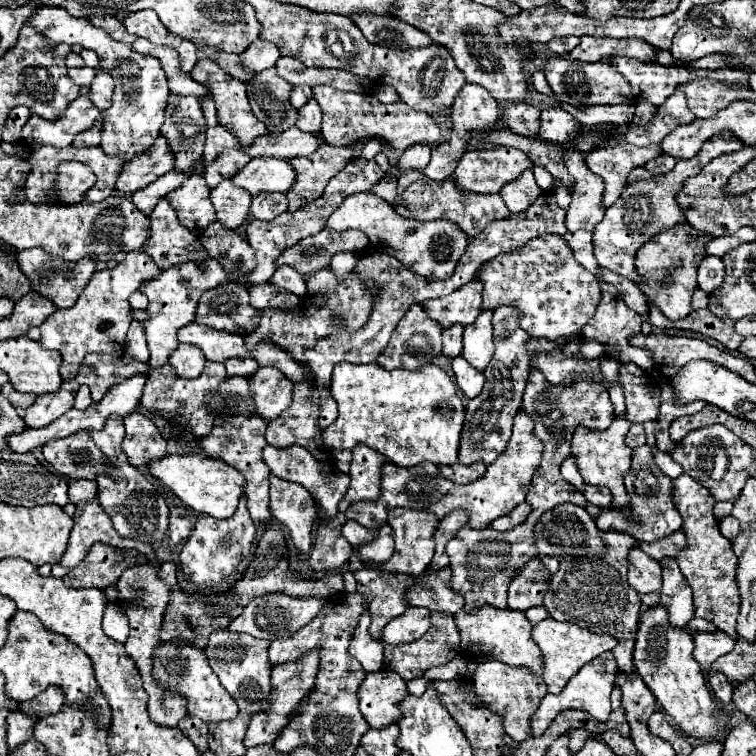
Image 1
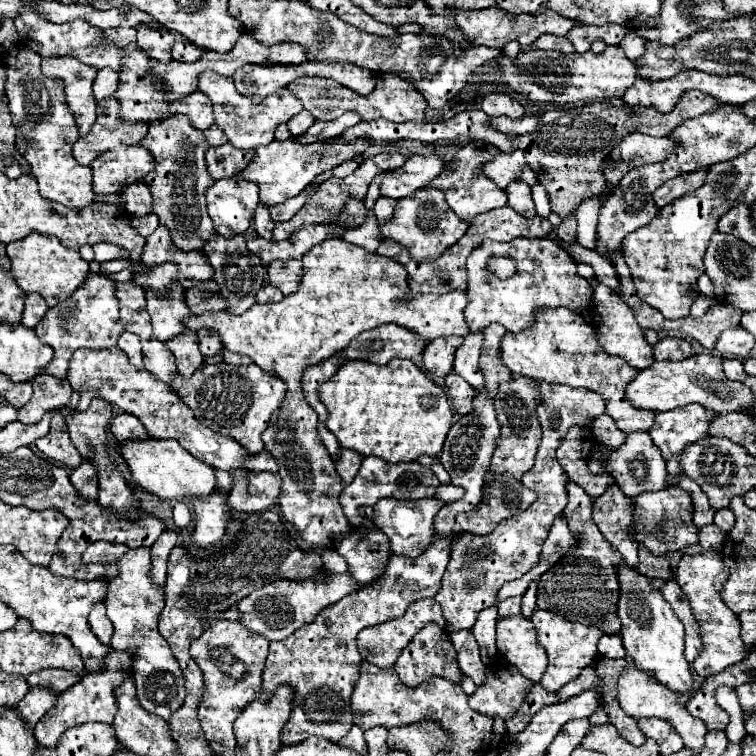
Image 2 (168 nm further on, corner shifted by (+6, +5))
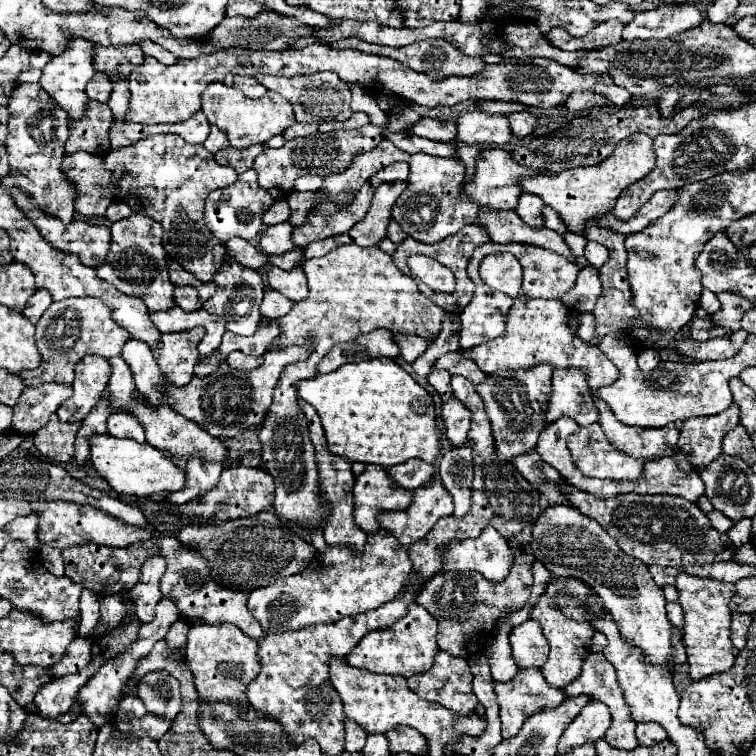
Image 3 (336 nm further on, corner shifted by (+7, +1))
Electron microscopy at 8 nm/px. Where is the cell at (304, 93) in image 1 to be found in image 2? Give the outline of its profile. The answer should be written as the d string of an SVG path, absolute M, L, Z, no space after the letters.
M203 72L199 76L199 90L203 94L207 94L213 102L213 112L215 112L215 124L227 134L229 142L235 148L257 148L261 144L269 144L273 140L273 132L281 122L289 122L295 114L299 114L303 110L301 102L287 90L277 90L275 94L267 96L261 102L253 102L247 96L239 94L233 86L233 78L229 76L221 76L215 72Z

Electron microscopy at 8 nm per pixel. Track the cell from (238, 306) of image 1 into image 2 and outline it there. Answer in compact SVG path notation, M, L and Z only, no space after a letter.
M205 280L205 282L199 282L197 286L189 288L185 292L185 302L193 314L225 310L225 302L217 294L217 282L215 280Z

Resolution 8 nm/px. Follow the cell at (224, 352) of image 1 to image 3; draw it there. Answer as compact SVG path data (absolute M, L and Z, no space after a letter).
M132 214L130 218L112 224L112 246L106 262L96 268L98 278L110 282L124 294L134 294L144 300L150 312L160 312L172 308L176 302L172 298L174 286L166 274L166 250L162 248L162 226L144 214Z

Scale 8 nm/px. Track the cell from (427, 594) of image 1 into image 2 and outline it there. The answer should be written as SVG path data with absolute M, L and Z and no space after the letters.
M461 532L435 536L429 548L417 558L403 558L393 554L387 562L383 582L377 580L373 586L365 586L363 590L345 596L341 602L323 610L315 622L295 630L287 640L269 644L259 700L269 700L281 684L293 688L293 710L281 732L281 742L285 746L299 744L309 736L321 736L337 744L347 736L353 726L349 698L355 680L359 678L361 664L361 656L355 644L357 634L367 626L403 616L407 606L415 600L433 598L441 586L441 576L451 558L451 546L459 536Z

